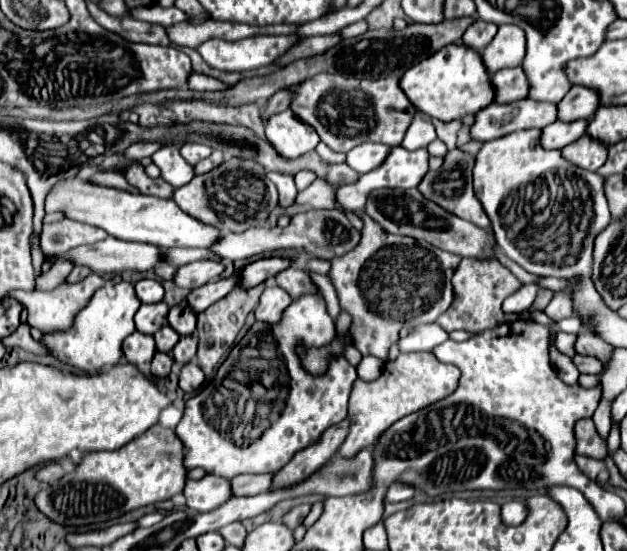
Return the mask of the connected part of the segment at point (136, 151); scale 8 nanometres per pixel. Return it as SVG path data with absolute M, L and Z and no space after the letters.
M136 143L136 145L128 147L122 155L126 157L126 161L130 161L130 163L138 163L140 159L154 155L154 151L158 151L158 149L160 149L160 147L158 147L156 143Z

